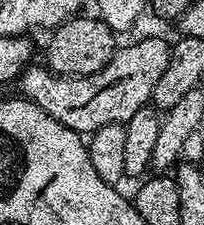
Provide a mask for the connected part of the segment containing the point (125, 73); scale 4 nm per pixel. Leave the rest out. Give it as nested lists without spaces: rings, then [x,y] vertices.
[[[149,37],[148,40],[128,42],[126,46],[120,46],[115,56],[92,75],[56,75],[46,65],[28,65],[17,80],[18,94],[45,109],[45,113],[61,121],[61,125],[84,137],[101,129],[101,125],[126,125],[137,109],[151,103],[153,89],[169,65],[172,44],[157,37]]]

